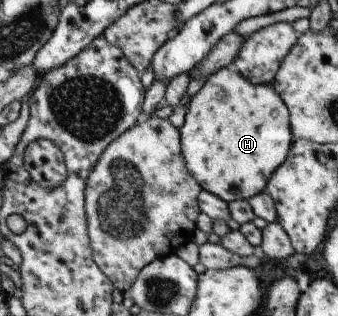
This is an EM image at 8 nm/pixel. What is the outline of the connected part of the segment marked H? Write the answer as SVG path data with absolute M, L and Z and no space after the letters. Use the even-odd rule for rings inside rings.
M230 67L218 69L216 72L209 74L202 88L197 91L195 95L190 97L189 103L186 107L186 116L184 123L178 129L180 133L180 152L183 158L187 171L193 176L193 179L200 185L202 190L215 194L219 199L222 199L226 204L233 200L248 200L257 194L264 191L265 184L269 176L285 161L287 152L291 147L293 137L290 134L290 127L288 122L288 111L285 104L281 101L278 93L273 89L270 84L252 84L244 77L241 77L237 72L233 71Z

